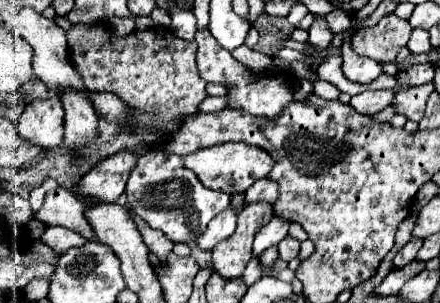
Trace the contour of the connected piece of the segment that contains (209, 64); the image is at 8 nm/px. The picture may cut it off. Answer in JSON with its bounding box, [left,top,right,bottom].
[196,29,294,119]

